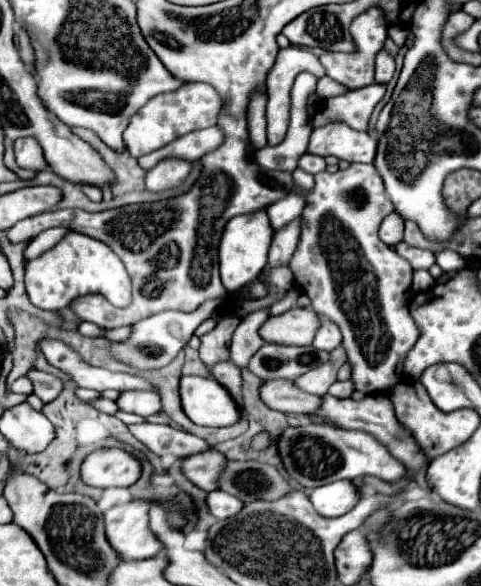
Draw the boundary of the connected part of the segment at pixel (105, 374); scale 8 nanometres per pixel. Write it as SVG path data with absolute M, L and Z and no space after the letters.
M43 338L39 342L39 350L43 352L43 356L47 358L47 362L51 366L65 372L81 388L91 388L97 392L103 392L109 388L113 388L113 390L121 390L121 388L155 390L155 388L149 388L149 384L145 384L145 380L141 380L139 376L123 374L123 372L111 372L111 370L95 368L95 366L87 364L73 348L69 348L61 340Z

